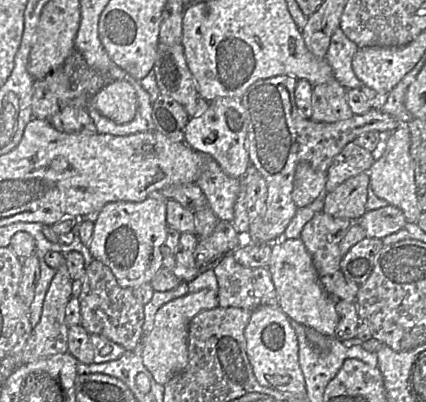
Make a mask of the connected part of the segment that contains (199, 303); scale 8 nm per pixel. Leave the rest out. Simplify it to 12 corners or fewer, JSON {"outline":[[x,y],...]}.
{"outline":[[216,290],[187,293],[156,312],[142,361],[165,385],[188,363],[188,326],[217,307]]}

